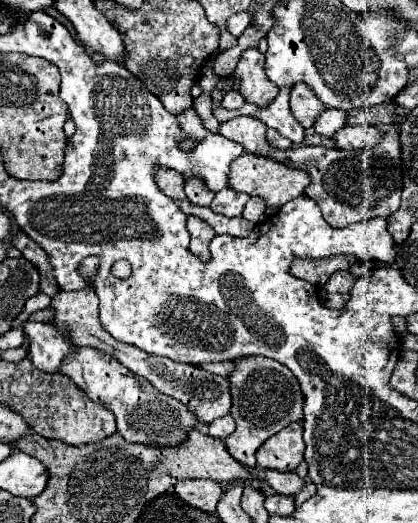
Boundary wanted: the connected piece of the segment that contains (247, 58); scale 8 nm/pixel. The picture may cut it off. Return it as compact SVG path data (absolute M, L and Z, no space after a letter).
M247 49L241 55L239 65L233 73L233 81L235 81L233 89L237 89L245 97L245 101L261 109L267 107L279 93L279 87L267 81L263 65L265 65L265 57L257 49Z

